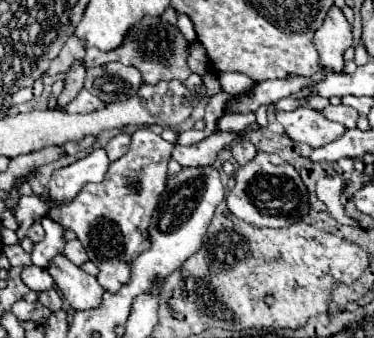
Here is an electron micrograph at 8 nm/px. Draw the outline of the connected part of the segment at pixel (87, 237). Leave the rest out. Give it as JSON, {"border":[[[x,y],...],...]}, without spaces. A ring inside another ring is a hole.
{"border":[[[136,129],[128,153],[110,163],[102,183],[86,183],[70,203],[56,203],[50,195],[40,195],[50,205],[48,217],[76,233],[88,259],[100,269],[96,279],[108,293],[116,293],[130,281],[132,261],[150,247],[148,225],[158,205],[158,197],[166,189],[172,149],[172,143],[150,129]]]}

